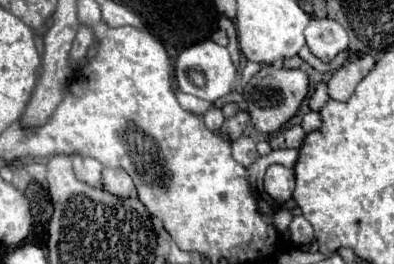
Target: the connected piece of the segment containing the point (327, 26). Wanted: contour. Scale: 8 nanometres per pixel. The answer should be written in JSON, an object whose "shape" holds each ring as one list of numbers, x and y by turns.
{"shape":[[312,19,306,27,306,45,312,55,330,63,340,51,348,49,348,33,332,19]]}

